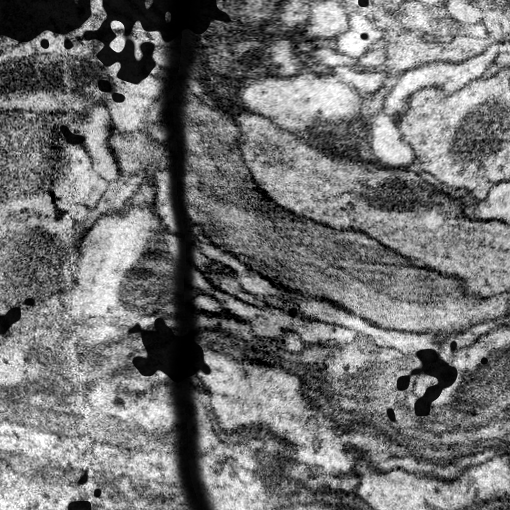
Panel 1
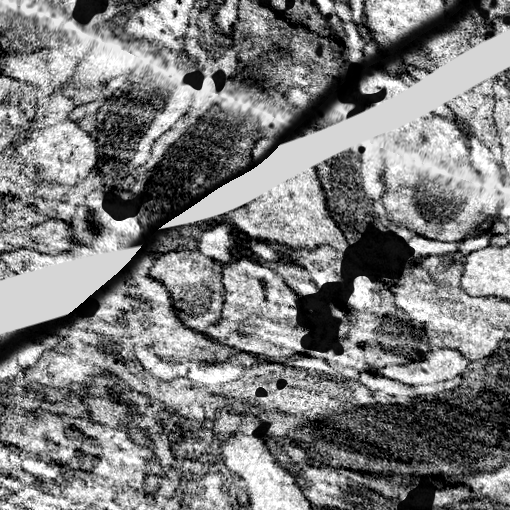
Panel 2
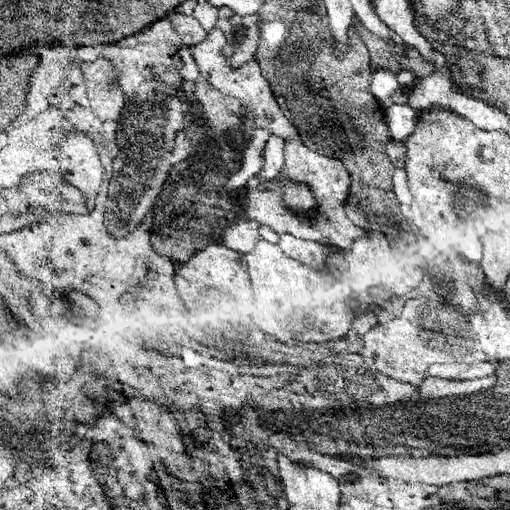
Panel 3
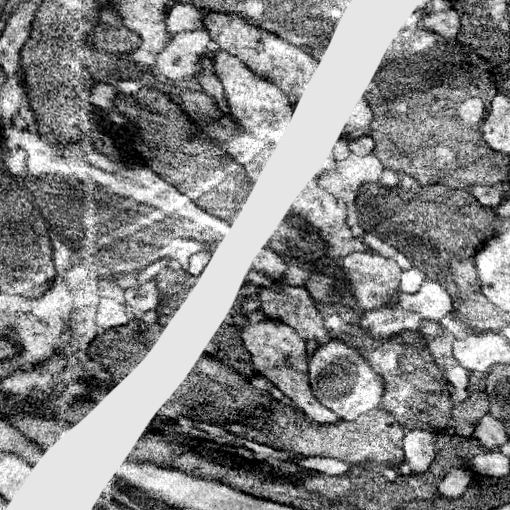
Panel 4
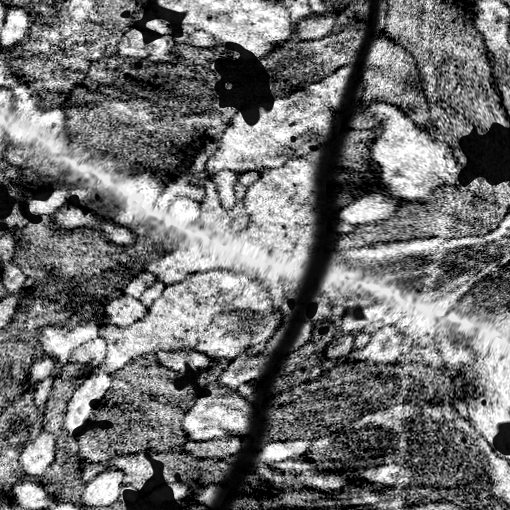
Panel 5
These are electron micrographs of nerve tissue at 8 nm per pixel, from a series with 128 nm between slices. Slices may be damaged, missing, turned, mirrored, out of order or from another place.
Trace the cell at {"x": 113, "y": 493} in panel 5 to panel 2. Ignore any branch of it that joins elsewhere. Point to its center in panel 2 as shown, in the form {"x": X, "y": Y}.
{"x": 382, "y": 335}

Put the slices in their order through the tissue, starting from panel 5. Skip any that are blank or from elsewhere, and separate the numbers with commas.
5, 4, 3, 2, 1

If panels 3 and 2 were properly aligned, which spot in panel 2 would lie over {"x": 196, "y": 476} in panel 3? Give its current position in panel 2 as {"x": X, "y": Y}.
{"x": 162, "y": 503}

